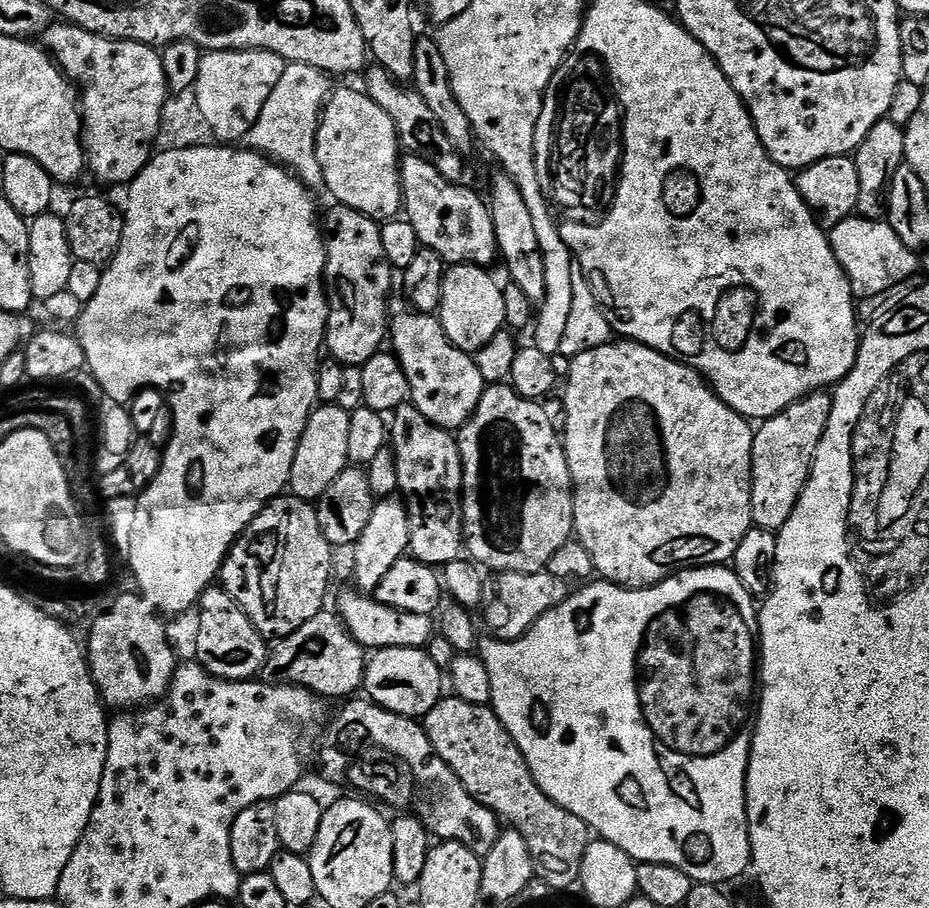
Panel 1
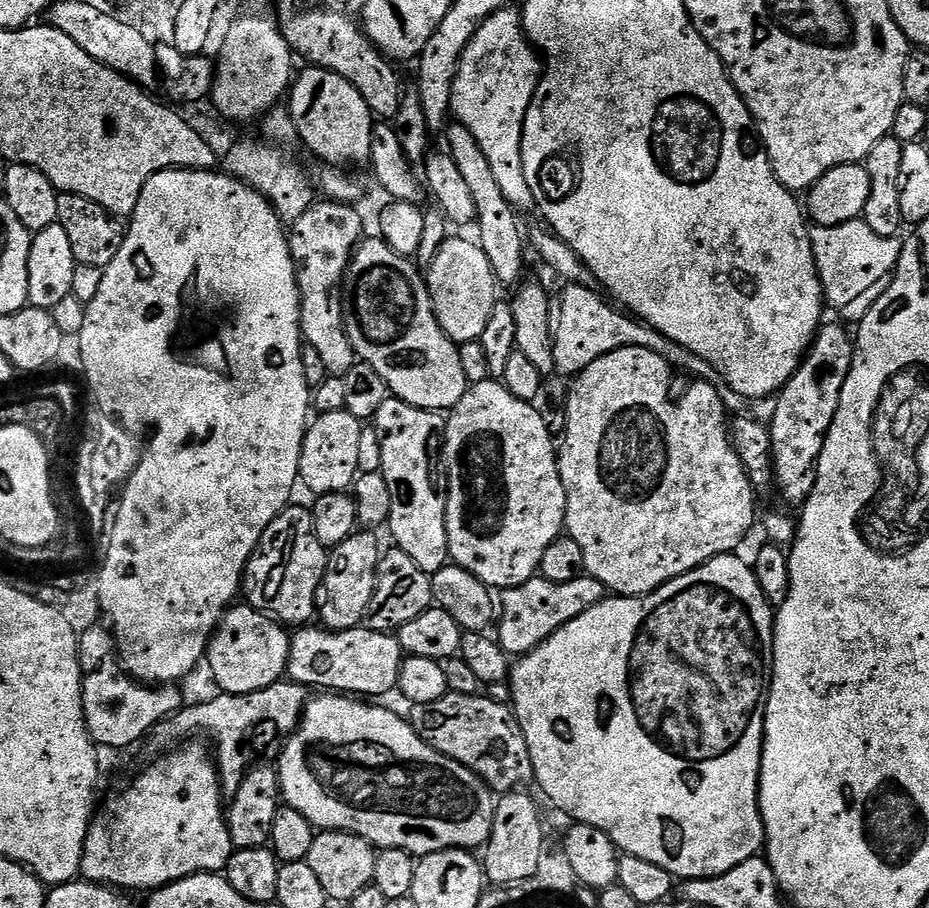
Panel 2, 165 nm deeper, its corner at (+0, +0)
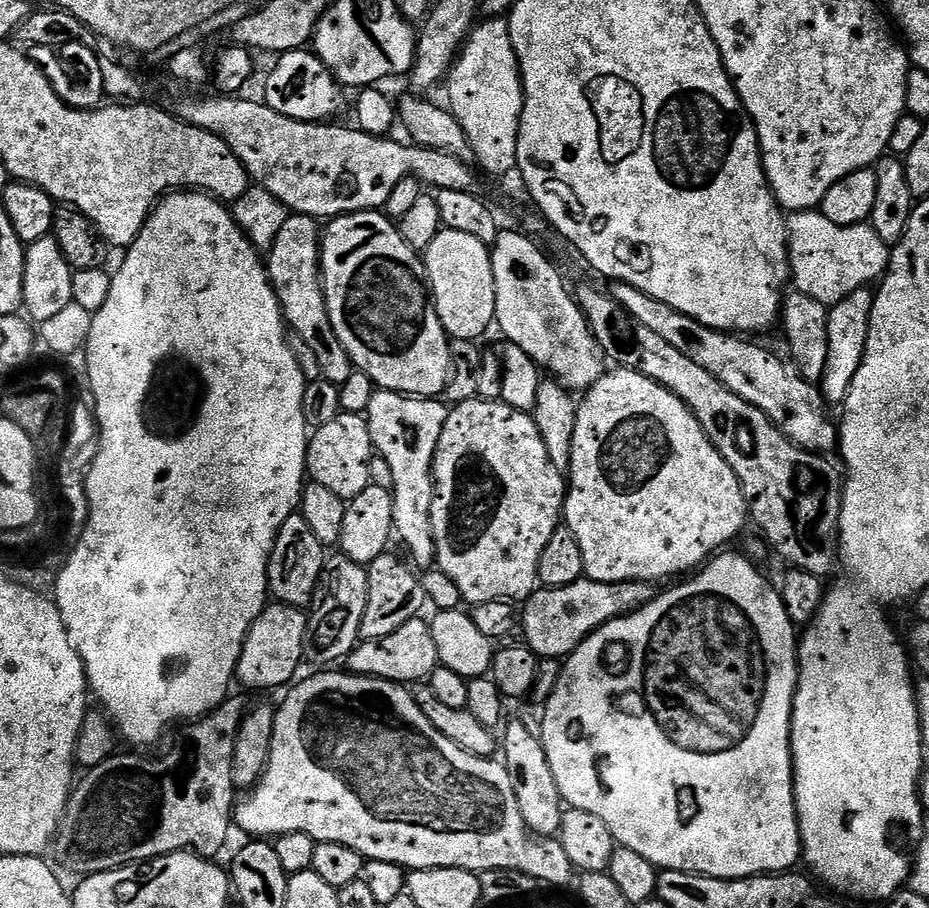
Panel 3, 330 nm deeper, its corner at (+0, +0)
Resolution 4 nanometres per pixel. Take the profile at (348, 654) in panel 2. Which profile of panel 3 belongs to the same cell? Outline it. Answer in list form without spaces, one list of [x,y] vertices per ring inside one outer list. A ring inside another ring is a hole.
[[[424,618],[406,622],[406,626],[398,626],[398,630],[394,630],[394,634],[386,634],[386,638],[360,640],[346,657],[347,671],[355,676],[373,676],[405,686],[427,681],[439,664],[432,626]]]

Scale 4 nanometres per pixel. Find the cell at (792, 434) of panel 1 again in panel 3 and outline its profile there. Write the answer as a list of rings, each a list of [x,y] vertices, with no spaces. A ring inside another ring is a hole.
[[[871,287],[854,290],[840,302],[828,308],[828,353],[824,362],[824,370],[818,377],[820,395],[829,405],[843,405],[850,390],[850,382],[854,382],[854,374],[864,357],[864,347],[868,337],[870,314],[876,301]]]

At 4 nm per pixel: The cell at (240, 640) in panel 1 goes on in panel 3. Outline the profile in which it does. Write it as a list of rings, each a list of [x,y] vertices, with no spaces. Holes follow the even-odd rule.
[[[272,602],[265,607],[264,612],[250,626],[244,639],[242,654],[238,658],[235,679],[240,680],[248,688],[280,688],[293,683],[296,671],[304,660],[304,641],[308,635],[308,616],[301,609],[292,607],[291,604]]]

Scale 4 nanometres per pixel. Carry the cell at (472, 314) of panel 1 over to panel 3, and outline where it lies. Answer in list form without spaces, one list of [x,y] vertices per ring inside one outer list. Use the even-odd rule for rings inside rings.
[[[444,228],[434,242],[430,242],[422,259],[428,269],[430,295],[445,332],[452,340],[479,341],[479,336],[488,327],[493,327],[496,318],[494,270],[489,245],[478,242],[478,238],[470,238],[470,234]]]

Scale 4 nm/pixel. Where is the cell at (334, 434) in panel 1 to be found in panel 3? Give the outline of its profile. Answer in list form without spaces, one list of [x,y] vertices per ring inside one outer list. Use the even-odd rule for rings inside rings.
[[[341,411],[334,422],[315,429],[308,442],[307,475],[311,483],[326,486],[326,490],[338,494],[344,501],[353,500],[371,484],[370,462],[374,455],[368,421],[363,415]]]

